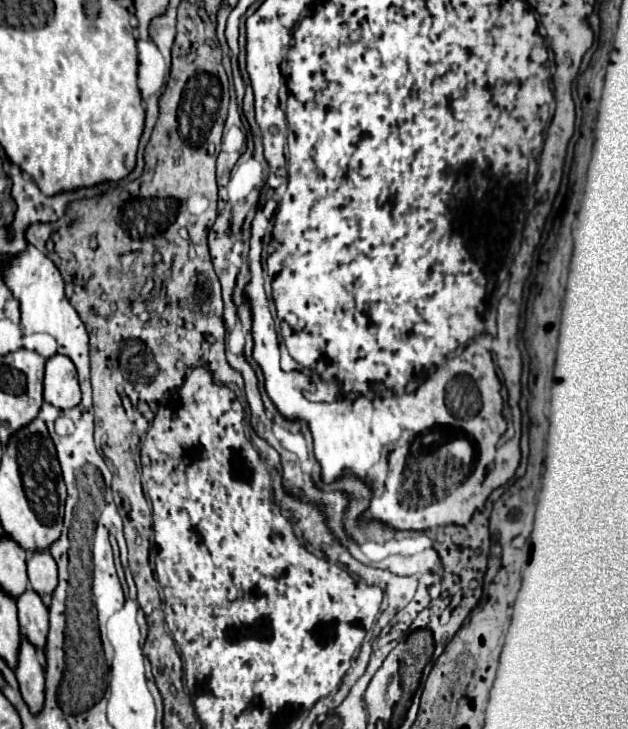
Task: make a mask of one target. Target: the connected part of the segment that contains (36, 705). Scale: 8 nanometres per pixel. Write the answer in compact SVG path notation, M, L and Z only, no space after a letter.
M24 639L20 645L18 667L14 673L20 683L22 699L26 701L30 713L40 713L44 709L44 671L36 649L32 649L32 645L28 645L28 641Z

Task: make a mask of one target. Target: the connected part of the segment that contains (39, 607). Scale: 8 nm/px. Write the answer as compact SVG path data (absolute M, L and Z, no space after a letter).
M26 589L18 601L18 621L22 635L36 647L46 649L46 637L48 637L48 607L44 605L42 597L36 597L32 589Z

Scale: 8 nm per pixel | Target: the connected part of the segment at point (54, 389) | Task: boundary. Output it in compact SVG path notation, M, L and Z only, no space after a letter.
M54 355L46 361L44 401L64 411L80 405L82 401L76 367L64 355Z

